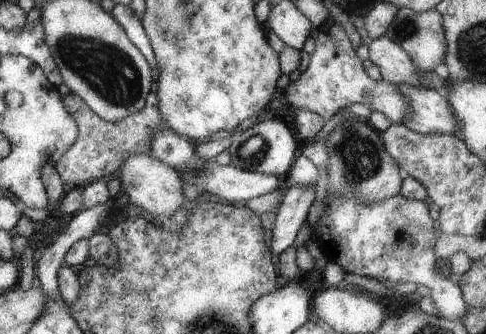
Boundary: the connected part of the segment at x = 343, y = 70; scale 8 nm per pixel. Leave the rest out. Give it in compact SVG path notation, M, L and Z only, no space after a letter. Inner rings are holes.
M329 18L323 26L314 31L316 49L310 54L311 63L298 80L289 83L284 101L295 109L318 114L326 121L350 104L360 102L386 114L392 124L402 124L404 116L410 111L408 98L398 91L396 85L383 80L373 80L365 73L363 61L356 54L355 47L353 48L341 25Z

